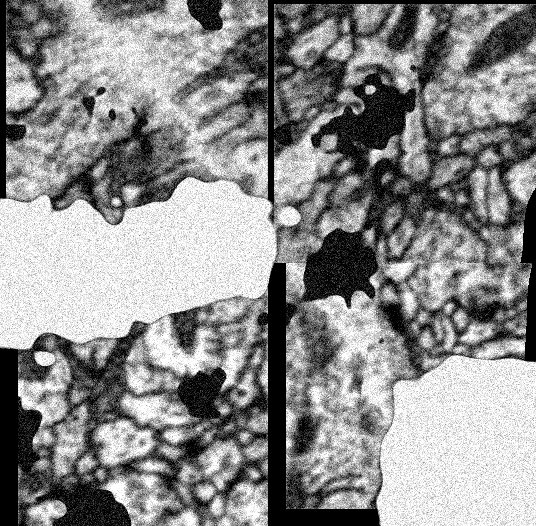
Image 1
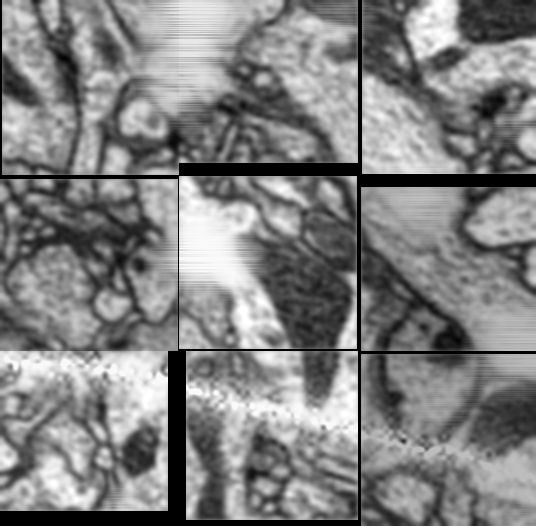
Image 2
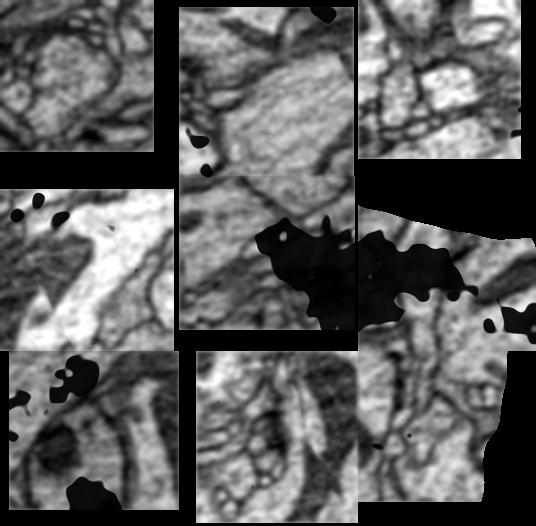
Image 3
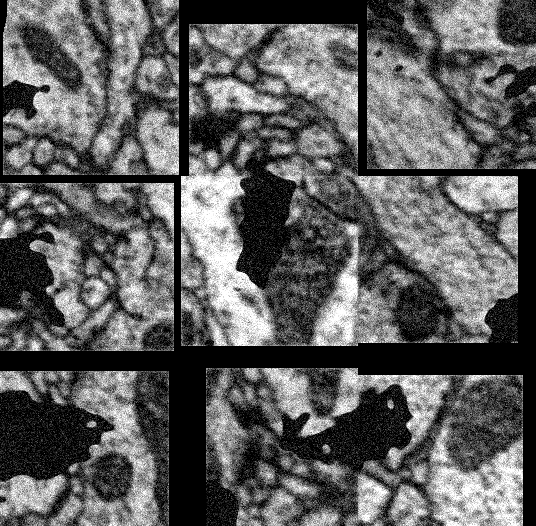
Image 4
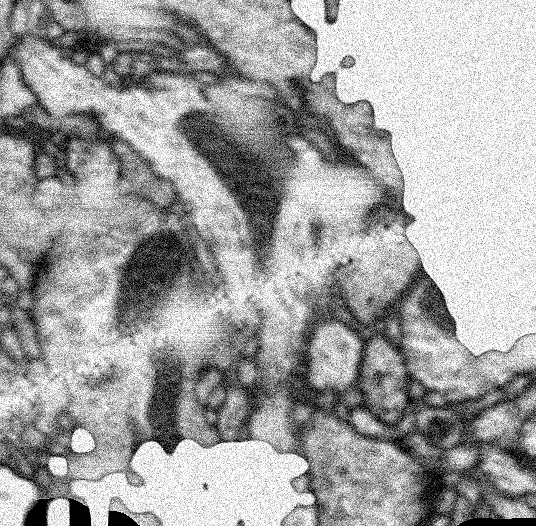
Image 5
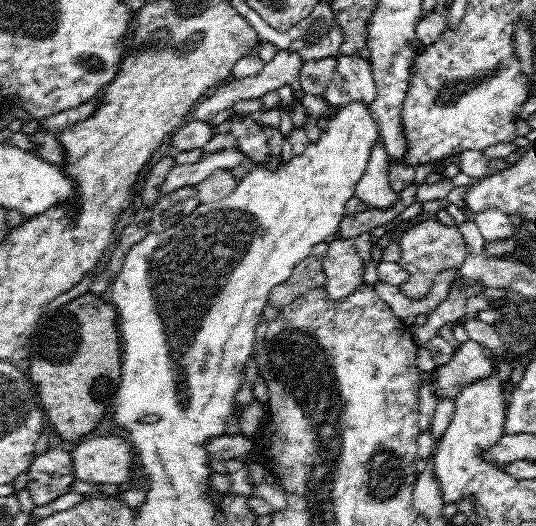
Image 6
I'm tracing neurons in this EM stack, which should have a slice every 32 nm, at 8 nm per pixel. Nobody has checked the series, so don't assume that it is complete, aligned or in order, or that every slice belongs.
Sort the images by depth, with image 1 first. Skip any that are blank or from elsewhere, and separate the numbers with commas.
1, 2, 3, 4, 5, 6

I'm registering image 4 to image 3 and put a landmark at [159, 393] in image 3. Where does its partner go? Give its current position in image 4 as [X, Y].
[343, 240]

